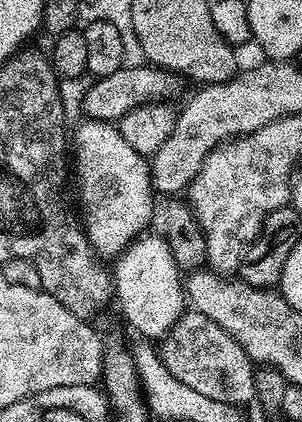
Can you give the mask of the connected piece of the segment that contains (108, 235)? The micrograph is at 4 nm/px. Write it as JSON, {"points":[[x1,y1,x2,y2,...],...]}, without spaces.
{"points":[[86,119,84,122,78,123,75,129,77,129,77,133,75,133,74,136,72,133,71,144,72,147,73,144,77,147,77,184,81,187,81,208,79,204,79,216,83,221,85,237,89,240,89,245,92,246,93,251,97,253,98,257,106,258,105,256,110,256,110,258,116,258,125,251,127,245,133,243,138,236,142,235,142,233,148,229,145,227,151,224,153,220,153,210,155,207,155,199,153,200,153,196,155,197,155,189,153,187,153,180,150,176,150,161,146,159,146,157,138,154,138,152,128,144,127,138,123,138,121,131,112,123,103,120]]}

